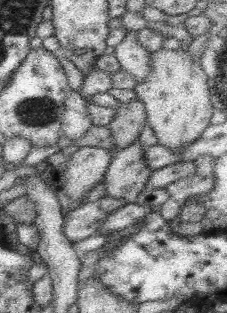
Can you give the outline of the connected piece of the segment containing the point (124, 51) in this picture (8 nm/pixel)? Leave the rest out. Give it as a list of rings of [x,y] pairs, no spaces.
[[[127,30],[123,39],[114,46],[114,57],[119,69],[129,73],[135,83],[142,81],[150,69],[149,51],[146,51],[137,40],[137,31]]]

